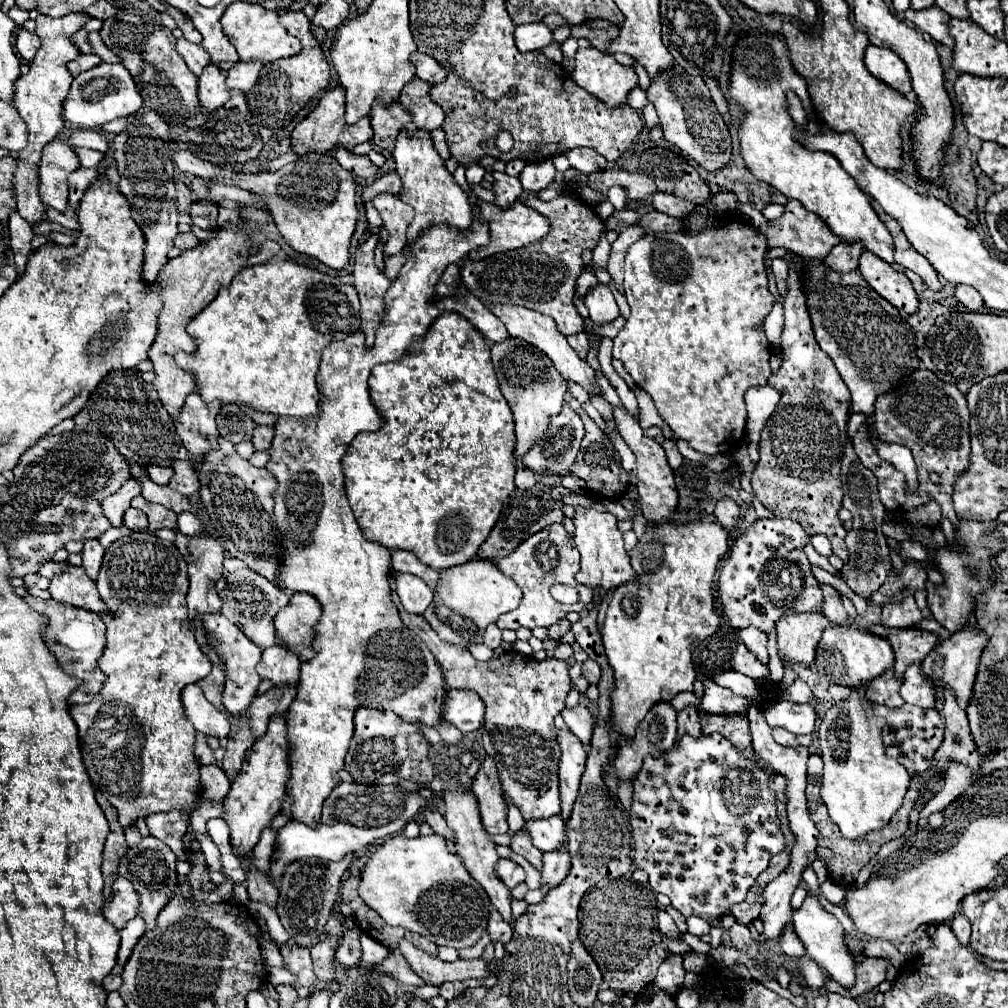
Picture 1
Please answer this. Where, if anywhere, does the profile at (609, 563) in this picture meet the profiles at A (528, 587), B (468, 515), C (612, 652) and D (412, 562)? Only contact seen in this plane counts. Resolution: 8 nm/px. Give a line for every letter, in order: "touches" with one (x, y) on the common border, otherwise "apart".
A: touches (579, 560)
B: apart
C: touches (634, 574)
D: apart

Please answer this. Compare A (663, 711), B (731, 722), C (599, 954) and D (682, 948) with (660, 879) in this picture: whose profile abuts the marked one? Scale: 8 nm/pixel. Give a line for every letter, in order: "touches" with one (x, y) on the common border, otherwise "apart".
A: touches (653, 756)
B: touches (735, 747)
C: touches (652, 889)
D: apart

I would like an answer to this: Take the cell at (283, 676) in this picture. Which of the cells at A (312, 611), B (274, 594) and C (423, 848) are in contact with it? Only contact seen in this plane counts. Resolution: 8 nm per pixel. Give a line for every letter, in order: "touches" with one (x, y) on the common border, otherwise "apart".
A: touches (292, 650)
B: touches (270, 646)
C: apart

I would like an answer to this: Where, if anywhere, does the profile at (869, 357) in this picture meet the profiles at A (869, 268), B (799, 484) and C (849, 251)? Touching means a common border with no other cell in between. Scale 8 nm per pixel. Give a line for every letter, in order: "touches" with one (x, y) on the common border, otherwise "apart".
A: touches (879, 293)
B: touches (820, 347)
C: touches (839, 271)

